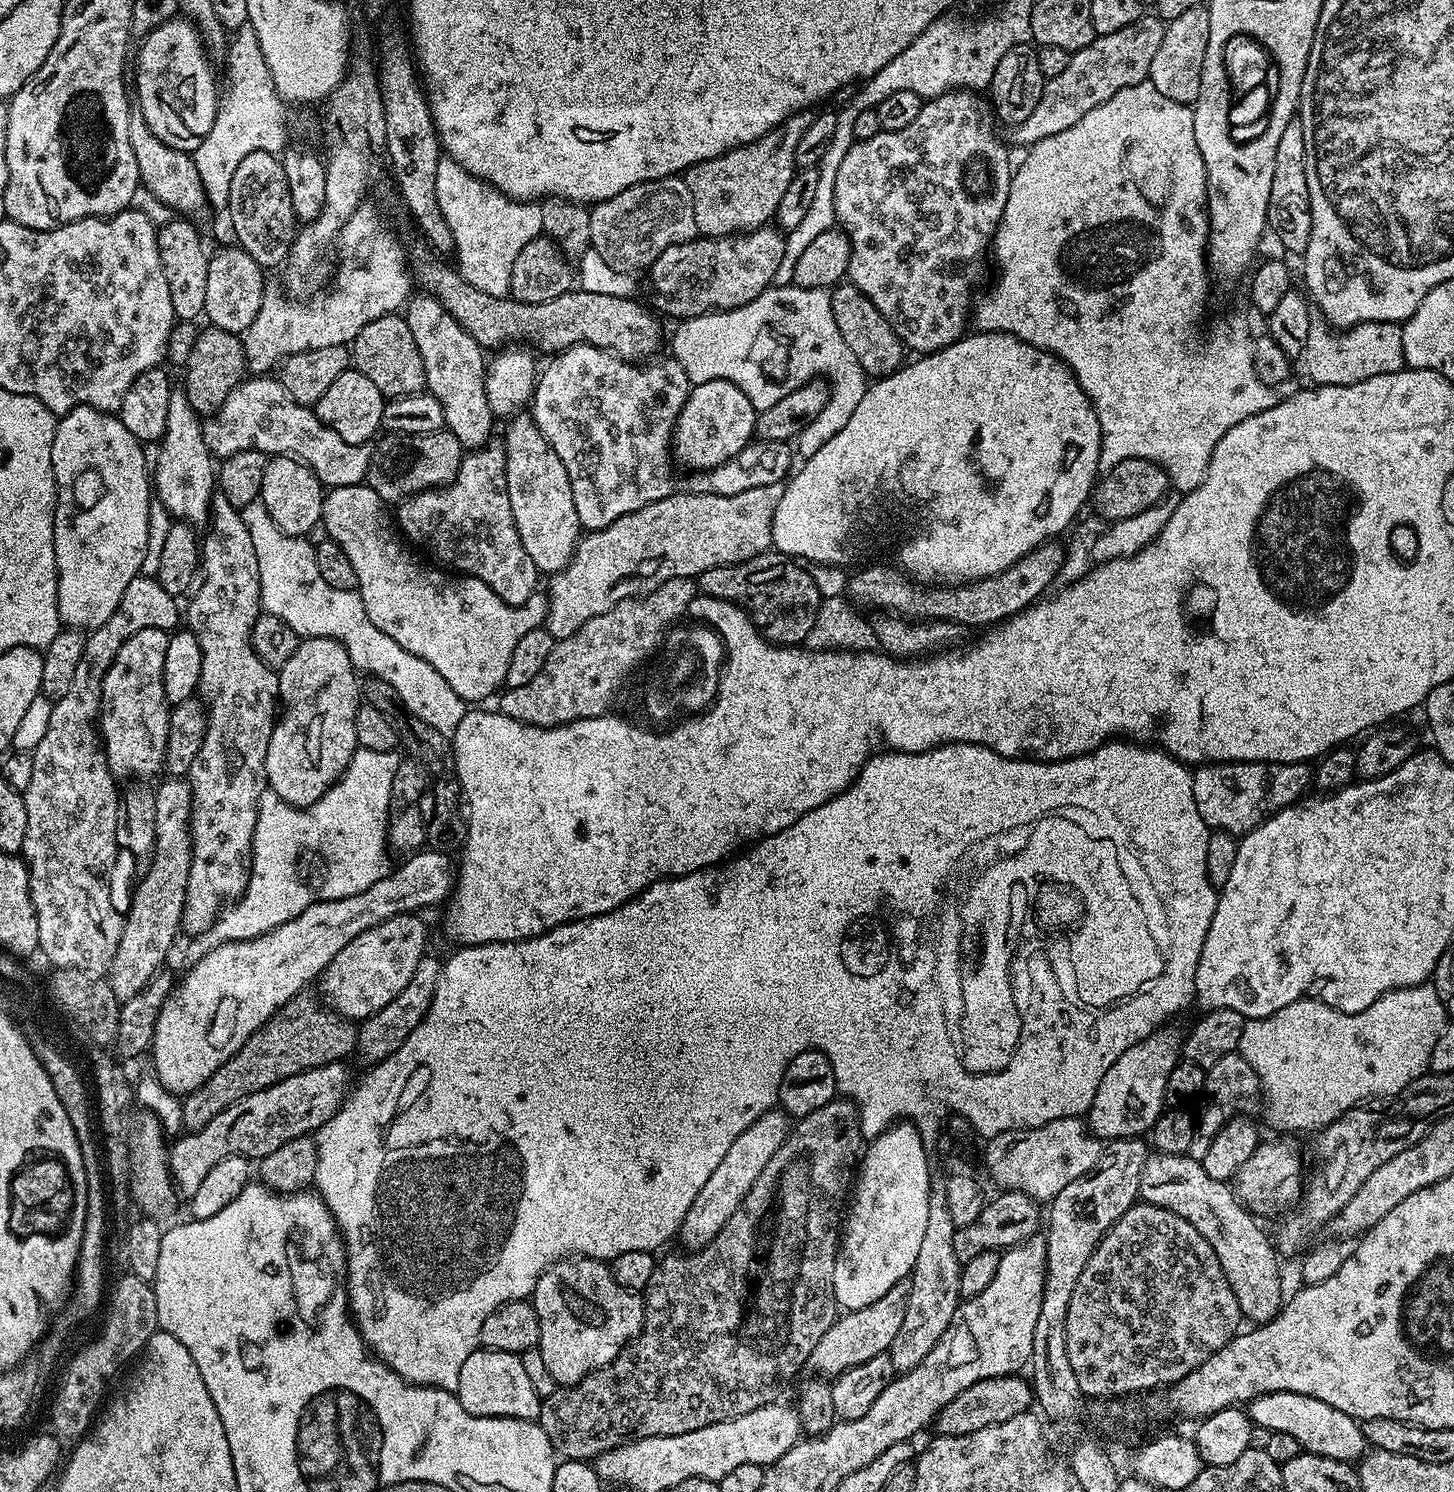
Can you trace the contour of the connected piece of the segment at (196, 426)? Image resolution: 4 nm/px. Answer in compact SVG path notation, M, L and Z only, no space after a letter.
M173 387L170 394L170 407L166 410L166 430L163 440L159 441L160 453L154 460L154 496L158 503L164 507L168 515L177 521L193 526L207 525L208 516L212 513L212 497L218 488L218 468L214 463L212 451L204 441L202 418L190 404L190 398L183 387Z

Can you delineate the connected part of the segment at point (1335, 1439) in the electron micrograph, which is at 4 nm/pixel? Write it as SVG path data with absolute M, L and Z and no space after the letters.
M1290 1391L1270 1392L1249 1401L1246 1411L1259 1429L1293 1435L1303 1451L1349 1462L1359 1461L1366 1451L1364 1433L1353 1416L1342 1414L1342 1410L1309 1395Z

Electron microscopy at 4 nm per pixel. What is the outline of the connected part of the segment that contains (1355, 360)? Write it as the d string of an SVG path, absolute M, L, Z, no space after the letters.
M1324 322L1312 325L1306 361L1312 367L1313 385L1346 386L1374 378L1378 374L1394 374L1405 367L1402 350L1402 327L1390 322L1366 322L1353 328L1330 330Z

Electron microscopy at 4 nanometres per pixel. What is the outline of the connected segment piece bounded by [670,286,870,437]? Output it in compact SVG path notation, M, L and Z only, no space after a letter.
M773 286L768 288L754 302L746 302L746 306L731 308L725 312L711 312L695 316L689 320L681 319L676 333L671 333L671 355L686 370L692 384L701 384L711 380L729 380L750 398L750 402L758 410L774 406L786 394L794 394L803 384L809 384L817 378L826 378L830 391L828 401L818 414L814 425L815 431L824 432L825 437L838 434L846 422L850 422L850 414L862 402L862 394L866 394L870 377L862 370L858 358L854 358L854 350L846 346L842 333L838 331L838 322L834 322L832 309L832 293L826 288L798 288L795 286Z

